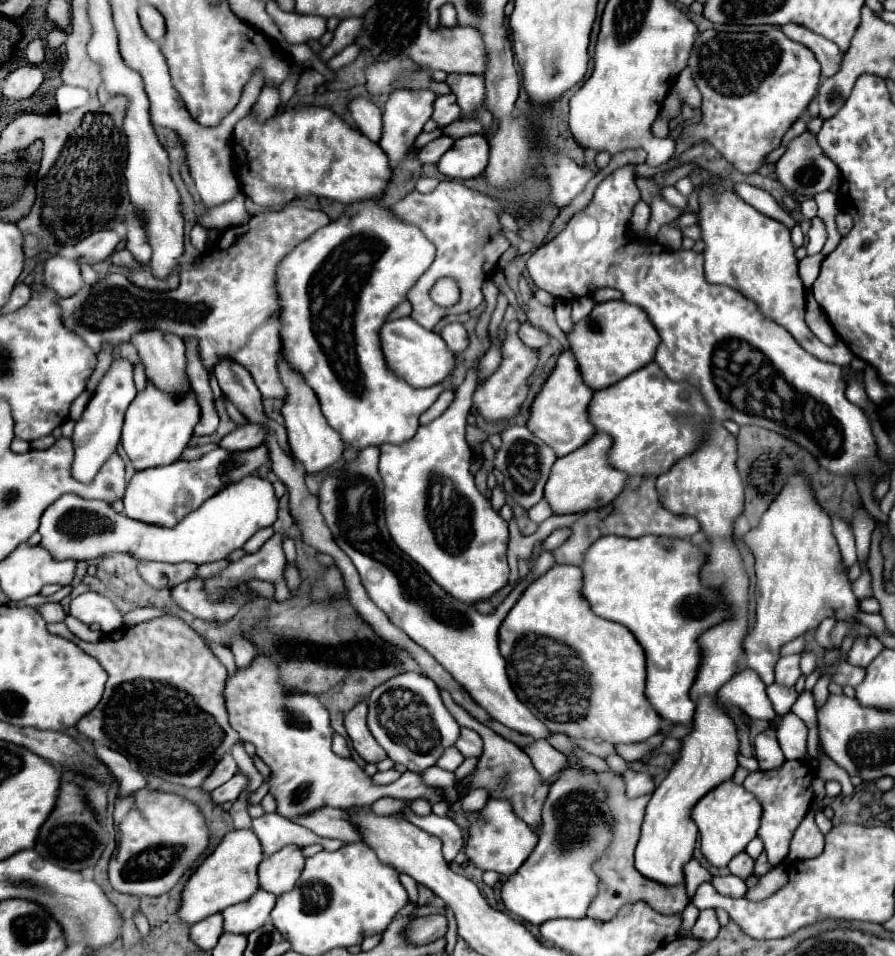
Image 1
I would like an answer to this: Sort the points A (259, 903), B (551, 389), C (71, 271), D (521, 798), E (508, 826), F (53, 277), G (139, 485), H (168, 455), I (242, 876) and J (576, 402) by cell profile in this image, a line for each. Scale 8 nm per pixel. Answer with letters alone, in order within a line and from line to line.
A
B J
C F
D
E
G
H
I

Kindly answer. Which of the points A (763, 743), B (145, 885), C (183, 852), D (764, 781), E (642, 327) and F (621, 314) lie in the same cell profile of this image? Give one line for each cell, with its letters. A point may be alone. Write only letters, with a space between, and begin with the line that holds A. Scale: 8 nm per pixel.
A
B C
D
E F

